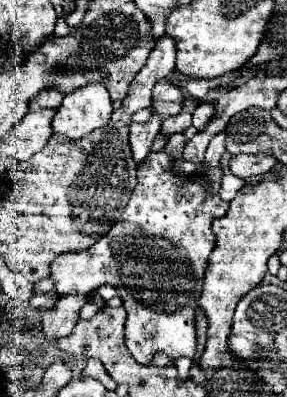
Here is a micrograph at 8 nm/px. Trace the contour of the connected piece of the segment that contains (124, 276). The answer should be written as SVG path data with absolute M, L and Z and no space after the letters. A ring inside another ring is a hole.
M165 151L151 153L147 161L137 167L137 185L119 221L109 229L109 233L103 235L87 251L59 255L51 265L51 279L55 281L55 289L61 295L71 291L77 291L77 293L81 291L87 295L101 285L117 287L117 295L121 297L123 307L127 309L125 345L131 351L133 359L143 365L149 365L155 353L159 351L169 355L173 361L179 357L193 359L195 345L197 345L193 317L195 317L197 301L201 297L207 259L215 247L215 233L211 231L211 221L216 218L217 213L226 213L229 208L229 203L223 201L219 194L212 195L207 191L208 185L203 181L203 177L175 175L171 171L171 165L173 165L173 159ZM176 192L192 192L194 197L190 200L179 199L175 195Z

